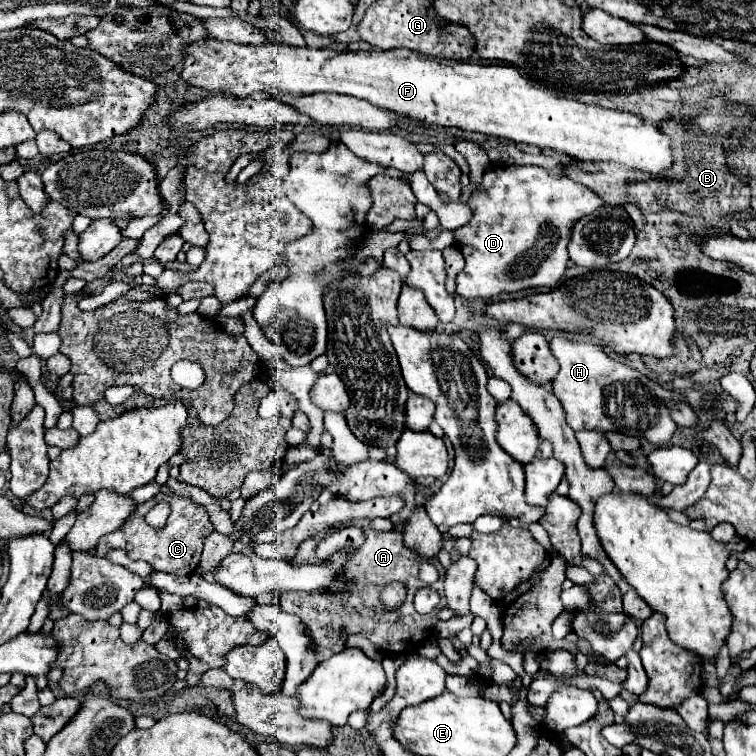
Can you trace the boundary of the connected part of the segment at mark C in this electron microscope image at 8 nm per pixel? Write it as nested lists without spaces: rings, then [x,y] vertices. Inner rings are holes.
[[[159,494],[143,504],[139,504],[139,508],[135,510],[135,514],[125,522],[125,526],[121,526],[119,530],[103,536],[97,544],[97,556],[105,558],[109,550],[125,550],[129,552],[131,560],[145,560],[149,562],[155,570],[159,572],[167,572],[167,574],[175,574],[175,576],[187,576],[191,574],[201,558],[203,552],[203,540],[213,532],[213,524],[211,518],[205,510],[205,506],[183,498],[183,496],[167,496],[167,494]],[[157,502],[167,502],[171,508],[171,514],[167,518],[167,524],[163,528],[153,528],[145,522],[145,514],[157,504]]]

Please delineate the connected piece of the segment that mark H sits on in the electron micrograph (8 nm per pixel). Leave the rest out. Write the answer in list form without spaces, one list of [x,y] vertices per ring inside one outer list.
[[[557,336],[551,344],[551,352],[559,362],[559,374],[553,380],[553,394],[559,398],[565,414],[567,414],[567,424],[577,432],[577,430],[617,430],[613,420],[607,416],[605,410],[605,388],[615,384],[615,382],[635,382],[635,386],[647,386],[649,396],[657,396],[661,390],[661,384],[651,382],[649,378],[641,376],[637,370],[627,368],[625,364],[609,358],[599,346],[591,342],[575,342],[567,340],[563,336]]]

